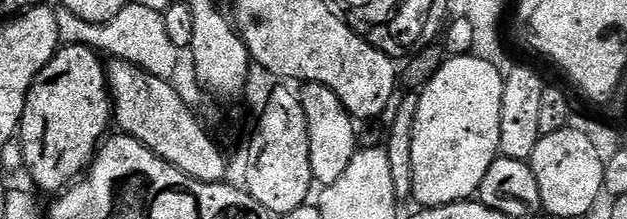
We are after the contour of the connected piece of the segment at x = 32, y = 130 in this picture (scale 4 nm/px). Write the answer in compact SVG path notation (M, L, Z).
M65 45L33 82L19 135L21 139L23 137L23 157L29 169L28 174L31 179L41 177L40 188L44 192L56 194L69 185L68 181L76 182L92 166L99 146L110 132L109 121L111 125L115 114L109 92L107 65L100 60L104 61L94 50L85 45Z

